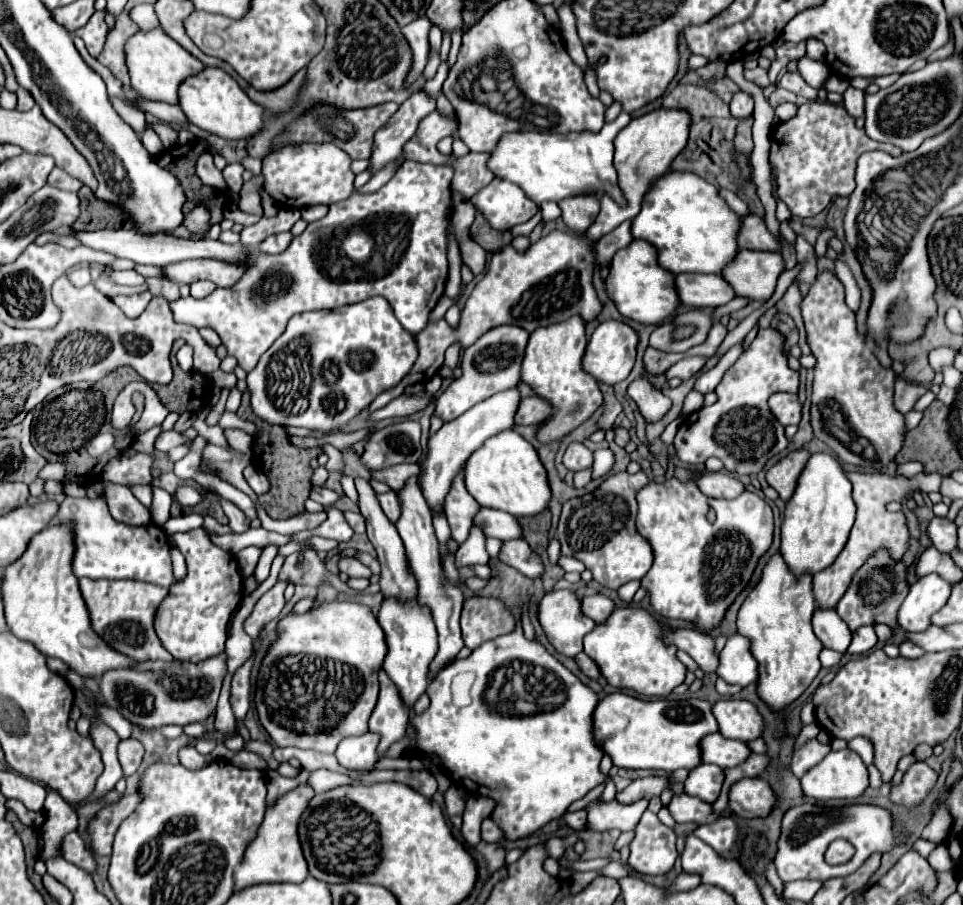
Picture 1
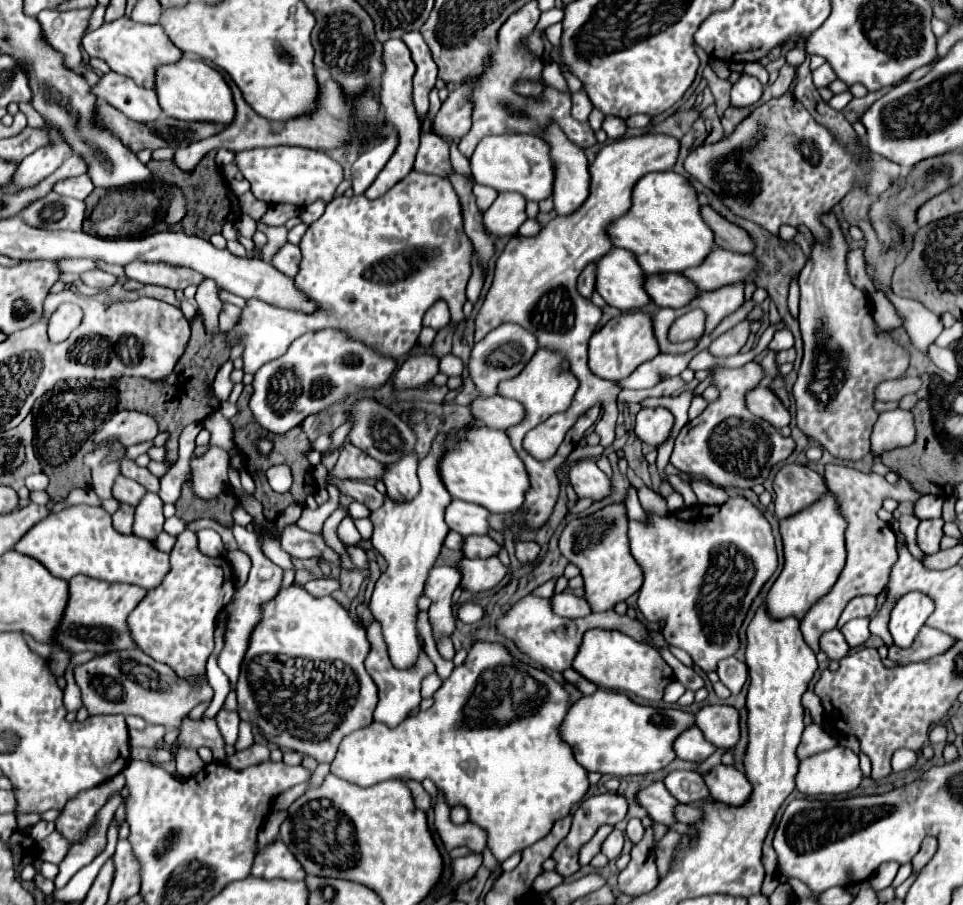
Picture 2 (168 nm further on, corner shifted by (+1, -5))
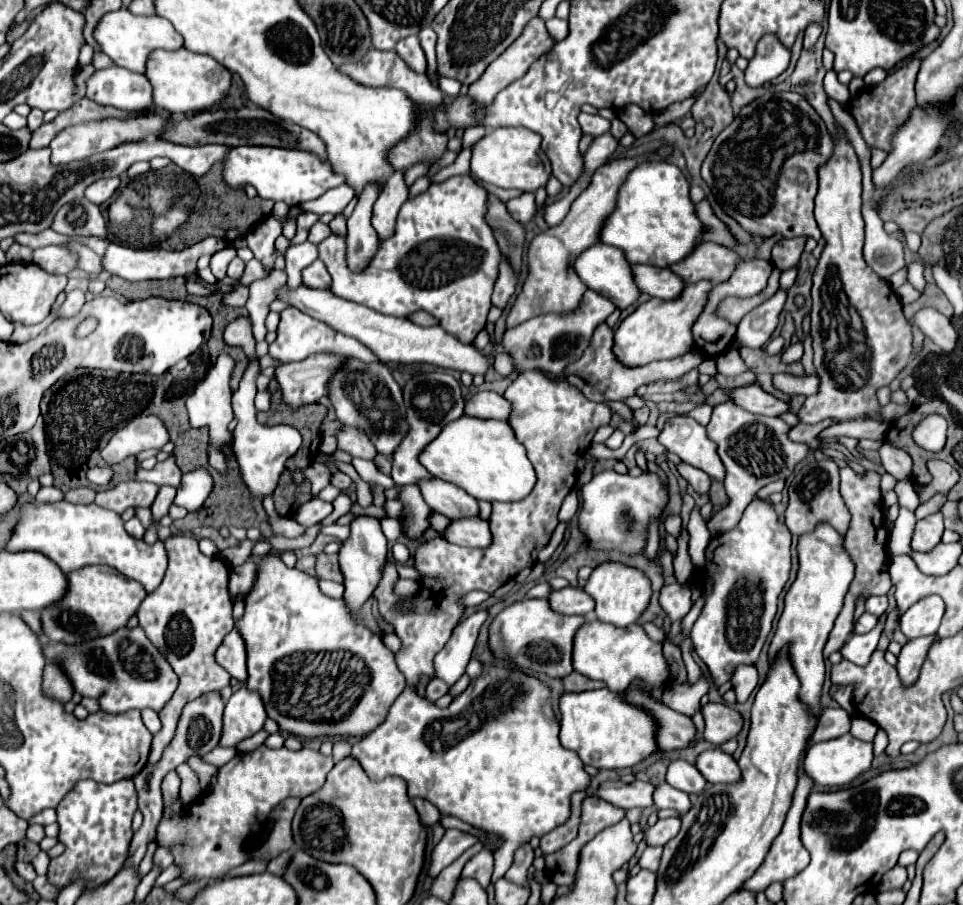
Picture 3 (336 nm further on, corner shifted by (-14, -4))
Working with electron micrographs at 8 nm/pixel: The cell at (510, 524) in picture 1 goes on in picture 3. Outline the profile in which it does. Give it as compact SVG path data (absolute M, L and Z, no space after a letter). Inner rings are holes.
M422 479L418 481L420 493L430 509L446 515L448 519L458 519L460 515L478 515L478 503L466 491L460 491L454 483L442 479Z

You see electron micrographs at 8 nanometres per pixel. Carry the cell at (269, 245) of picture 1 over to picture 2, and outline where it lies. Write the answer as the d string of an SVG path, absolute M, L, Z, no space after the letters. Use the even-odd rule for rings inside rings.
M285 242L285 244L277 250L277 254L273 256L273 260L271 260L271 264L273 264L279 272L283 272L285 276L291 276L291 278L297 274L299 262L301 262L299 246L295 246L295 244L291 244L291 242Z

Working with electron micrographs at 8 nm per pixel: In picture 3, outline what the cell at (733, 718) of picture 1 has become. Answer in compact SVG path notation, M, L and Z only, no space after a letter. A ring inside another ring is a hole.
M708 703L700 709L704 715L704 739L712 745L722 745L728 739L734 739L742 729L742 715L728 705Z

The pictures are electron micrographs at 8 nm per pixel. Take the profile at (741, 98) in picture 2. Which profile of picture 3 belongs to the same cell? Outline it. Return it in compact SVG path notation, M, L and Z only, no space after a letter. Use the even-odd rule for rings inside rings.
M764 35L756 45L756 55L746 69L746 83L750 87L762 87L772 77L782 75L788 69L790 51L780 43L776 35Z

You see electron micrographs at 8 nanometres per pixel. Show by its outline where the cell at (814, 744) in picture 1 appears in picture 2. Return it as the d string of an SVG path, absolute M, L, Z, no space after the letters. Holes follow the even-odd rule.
M809 724L803 732L803 740L797 748L797 758L799 760L805 760L805 758L811 758L819 752L825 752L829 748L837 746L837 740L833 740L821 726L817 724Z

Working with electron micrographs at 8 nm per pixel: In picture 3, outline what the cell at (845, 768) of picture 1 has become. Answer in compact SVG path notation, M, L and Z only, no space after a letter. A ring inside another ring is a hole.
M846 733L846 735L840 735L836 739L814 743L814 747L808 749L808 753L806 753L804 769L808 771L808 775L814 779L814 783L818 787L832 787L832 789L836 789L836 787L842 787L842 785L854 781L860 773L870 769L872 757L874 757L872 743L860 741L860 739L852 737L850 733Z

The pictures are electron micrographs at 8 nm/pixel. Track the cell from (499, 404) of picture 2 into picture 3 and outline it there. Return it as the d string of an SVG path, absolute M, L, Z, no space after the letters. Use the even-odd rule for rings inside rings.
M478 391L466 401L464 413L470 417L482 417L482 419L500 419L506 421L510 415L508 401L494 393L494 391Z

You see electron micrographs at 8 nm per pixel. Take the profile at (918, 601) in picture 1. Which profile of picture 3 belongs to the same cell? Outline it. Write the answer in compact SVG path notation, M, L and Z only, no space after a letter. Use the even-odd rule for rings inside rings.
M930 595L914 603L908 611L900 617L900 629L908 639L936 635L942 615L944 615L944 601L938 595Z

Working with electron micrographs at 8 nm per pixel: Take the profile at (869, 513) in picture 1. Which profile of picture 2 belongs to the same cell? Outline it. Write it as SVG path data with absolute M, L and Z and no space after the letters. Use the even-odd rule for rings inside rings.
M837 464L825 466L825 480L827 480L829 488L835 488L839 502L841 502L843 516L849 524L847 532L845 532L847 562L845 562L845 568L843 568L841 576L837 578L835 586L809 608L809 612L805 614L805 618L801 622L803 638L809 640L809 644L815 652L819 652L819 636L837 626L837 620L851 598L861 596L861 594L879 596L889 582L891 568L897 562L897 538L895 538L895 532L891 530L891 526L877 516L877 512L883 506L883 500L893 498L897 502L903 502L903 500L915 502L923 496L921 492L917 492L913 488L913 484L907 478L899 478L895 484L891 484L881 474L875 474L875 472L865 474L865 472L859 472L859 470L853 470L847 466L837 466Z

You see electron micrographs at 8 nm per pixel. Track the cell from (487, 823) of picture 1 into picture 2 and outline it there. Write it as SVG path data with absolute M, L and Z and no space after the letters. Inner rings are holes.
M437 792L437 804L435 804L435 828L445 844L447 850L453 850L455 846L467 846L475 852L483 852L487 846L487 836L485 830L479 828L473 822L467 824L453 824L449 818L449 804L443 796L443 792Z

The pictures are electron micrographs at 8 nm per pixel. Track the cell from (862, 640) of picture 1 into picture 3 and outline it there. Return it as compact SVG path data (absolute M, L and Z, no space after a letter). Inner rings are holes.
M864 613L860 619L856 619L854 633L858 633L858 635L868 633L868 631L872 631L872 627L876 627L876 623L878 623L878 617L874 617L870 613Z

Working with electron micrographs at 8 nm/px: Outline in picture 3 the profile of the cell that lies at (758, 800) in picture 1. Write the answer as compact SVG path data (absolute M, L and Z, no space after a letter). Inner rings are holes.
M706 749L696 757L694 767L710 783L736 783L740 779L738 763L722 749Z

